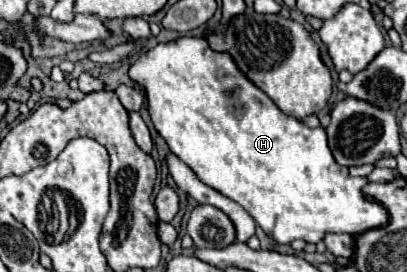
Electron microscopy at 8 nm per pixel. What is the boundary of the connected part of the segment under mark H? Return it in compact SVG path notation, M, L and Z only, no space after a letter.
M180 37L176 43L174 41L172 43L158 43L154 49L140 55L140 59L130 67L130 77L144 87L144 91L148 95L148 113L150 113L150 119L154 123L154 129L164 137L170 151L174 155L178 155L186 165L190 165L190 169L194 169L194 173L198 175L200 181L204 181L212 189L220 191L222 195L226 195L232 201L236 201L238 205L242 205L254 217L254 221L262 227L262 231L266 235L270 235L276 243L292 243L294 239L302 239L306 243L318 243L318 241L324 239L326 233L348 233L348 235L358 237L360 233L364 233L368 229L384 227L388 223L388 211L378 201L366 199L366 195L362 193L362 187L368 183L368 179L366 177L352 177L348 173L348 167L342 167L342 165L336 163L336 159L330 153L328 141L326 141L326 131L322 127L312 129L312 127L304 125L302 121L284 115L270 101L270 97L266 97L266 93L262 93L254 83L246 81L246 77L242 77L242 73L238 73L236 63L230 61L230 57L226 57L226 53L214 53L208 47L206 39L202 39L202 37Z

